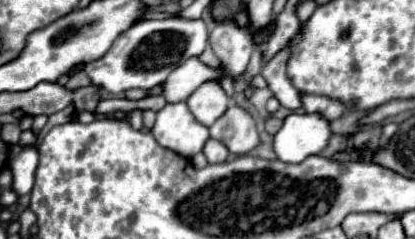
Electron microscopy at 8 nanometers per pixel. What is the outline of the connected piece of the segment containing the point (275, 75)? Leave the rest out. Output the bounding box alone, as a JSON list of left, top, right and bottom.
[262,47,302,109]

